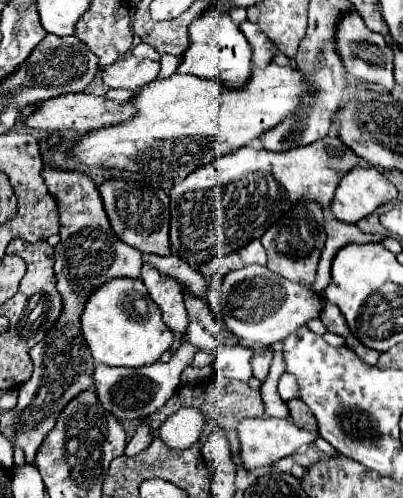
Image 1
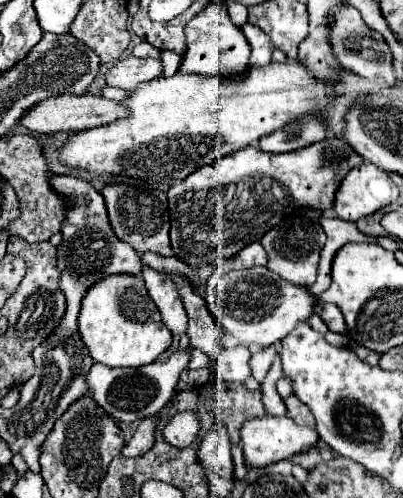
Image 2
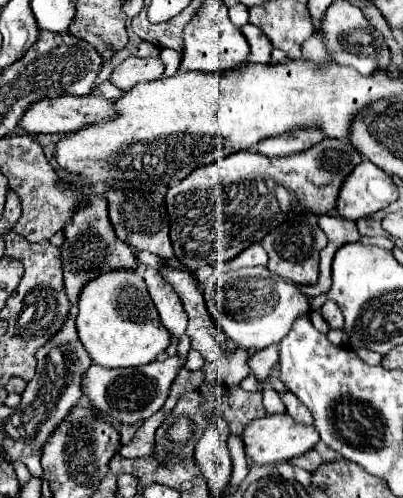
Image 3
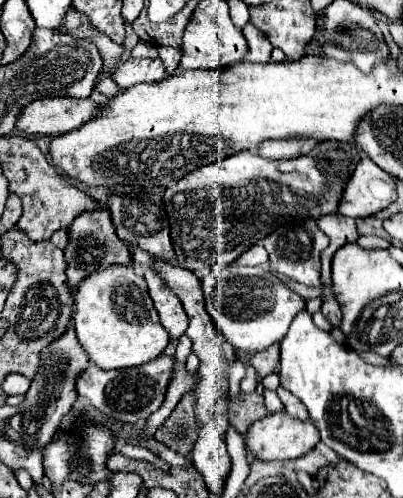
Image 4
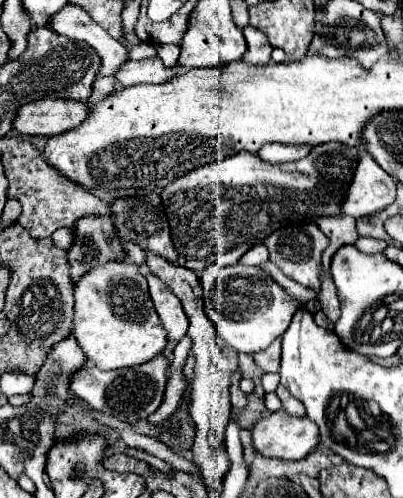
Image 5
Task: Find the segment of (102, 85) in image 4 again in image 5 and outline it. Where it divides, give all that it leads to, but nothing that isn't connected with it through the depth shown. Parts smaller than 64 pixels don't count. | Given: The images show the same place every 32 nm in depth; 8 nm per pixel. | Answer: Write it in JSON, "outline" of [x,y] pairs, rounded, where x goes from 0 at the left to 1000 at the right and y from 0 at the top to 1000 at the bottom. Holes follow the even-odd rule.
{"outline":[[[283,153],[278,157],[243,157],[238,165],[233,165],[233,181],[238,185],[248,185],[253,193],[268,193],[268,189],[278,189],[278,185],[288,185],[288,161],[283,161]]]}

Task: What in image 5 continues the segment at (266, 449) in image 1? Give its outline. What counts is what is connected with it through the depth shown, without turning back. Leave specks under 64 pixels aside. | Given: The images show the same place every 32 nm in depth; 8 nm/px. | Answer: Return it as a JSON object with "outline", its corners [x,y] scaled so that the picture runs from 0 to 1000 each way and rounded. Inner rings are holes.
{"outline":[[[705,823],[645,839],[620,867],[640,912],[695,924],[744,924],[794,888],[794,867],[774,843],[715,835]]]}

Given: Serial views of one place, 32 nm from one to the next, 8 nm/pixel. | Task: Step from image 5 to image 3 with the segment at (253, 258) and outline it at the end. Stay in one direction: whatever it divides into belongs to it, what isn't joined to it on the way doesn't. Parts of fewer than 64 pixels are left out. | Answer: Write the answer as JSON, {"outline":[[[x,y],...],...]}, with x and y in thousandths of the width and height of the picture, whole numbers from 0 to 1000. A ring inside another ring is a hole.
{"outline":[[[645,490],[615,494],[605,506],[596,506],[596,514],[586,514],[586,522],[571,522],[576,538],[591,538],[591,534],[660,534],[660,530],[665,530],[660,502]]]}

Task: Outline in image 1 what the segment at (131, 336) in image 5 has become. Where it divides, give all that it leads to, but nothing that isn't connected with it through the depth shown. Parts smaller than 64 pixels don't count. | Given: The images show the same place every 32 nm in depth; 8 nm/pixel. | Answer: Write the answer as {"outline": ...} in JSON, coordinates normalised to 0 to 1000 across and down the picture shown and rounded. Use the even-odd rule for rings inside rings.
{"outline":[[[288,558],[243,578],[203,631],[203,671],[238,731],[347,739],[397,723],[432,687],[427,663],[407,651],[397,618],[372,598],[352,562]]]}

